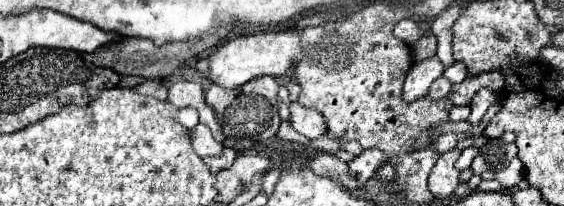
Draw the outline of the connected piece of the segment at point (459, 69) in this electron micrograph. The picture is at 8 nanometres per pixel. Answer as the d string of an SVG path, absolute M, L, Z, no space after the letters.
M454 62L450 68L444 70L444 78L448 78L452 84L458 84L466 78L466 66L462 62Z

